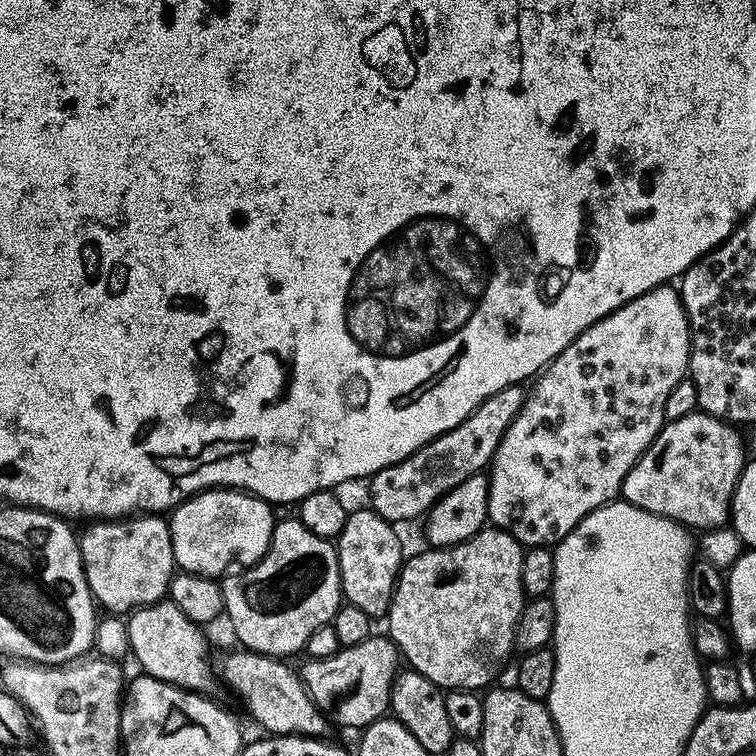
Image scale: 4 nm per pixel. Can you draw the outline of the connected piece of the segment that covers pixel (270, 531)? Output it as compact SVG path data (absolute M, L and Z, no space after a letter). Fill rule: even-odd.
M213 490L185 499L170 516L177 569L190 576L216 580L229 575L235 564L241 564L244 570L261 564L278 523L278 516L272 512L273 505L268 501L239 490Z

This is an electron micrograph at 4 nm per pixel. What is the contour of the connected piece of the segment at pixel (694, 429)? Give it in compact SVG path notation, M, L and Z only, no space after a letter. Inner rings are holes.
M699 410L665 423L650 450L636 463L634 470L630 470L624 483L623 499L636 508L682 524L689 530L725 527L731 521L732 499L750 459L750 453L740 437L740 432L739 427L729 424L728 421L720 420L717 416L708 416Z

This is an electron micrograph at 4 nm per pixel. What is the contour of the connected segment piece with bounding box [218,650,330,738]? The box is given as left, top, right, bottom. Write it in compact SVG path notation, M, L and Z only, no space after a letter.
M239 650L232 652L224 661L218 664L218 672L224 675L228 688L237 692L244 699L248 712L265 728L269 737L306 736L309 738L324 738L329 734L329 721L323 712L316 707L308 695L304 681L287 668L285 661L270 656L260 656L256 652Z

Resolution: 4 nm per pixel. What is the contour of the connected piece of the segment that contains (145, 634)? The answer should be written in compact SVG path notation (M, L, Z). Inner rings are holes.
M171 602L152 604L148 608L140 608L131 613L127 621L130 634L131 655L136 656L143 671L156 680L164 680L186 688L190 692L207 693L212 684L214 668L207 664L208 640L203 636L201 625L196 624L178 606Z

